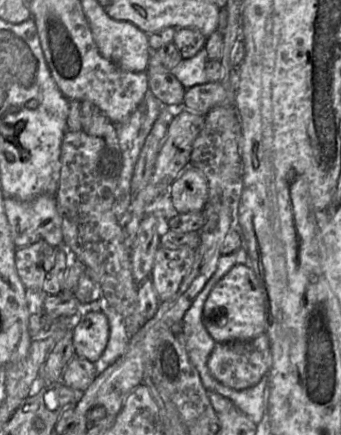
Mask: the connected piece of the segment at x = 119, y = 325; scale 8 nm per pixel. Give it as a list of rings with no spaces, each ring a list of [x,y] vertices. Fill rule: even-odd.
[[[103,307],[102,311],[105,312],[108,318],[109,338],[100,359],[95,363],[108,366],[126,351],[130,335],[127,332],[124,317],[121,314],[110,307]]]

